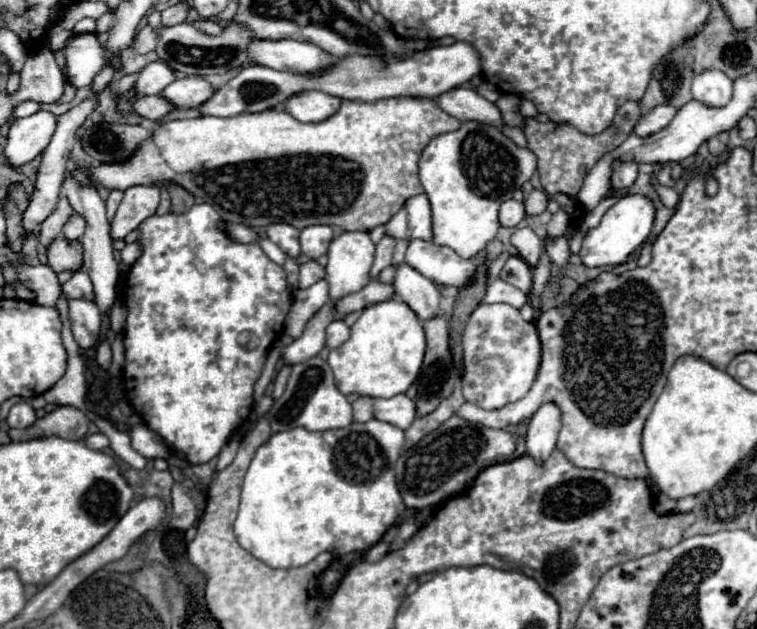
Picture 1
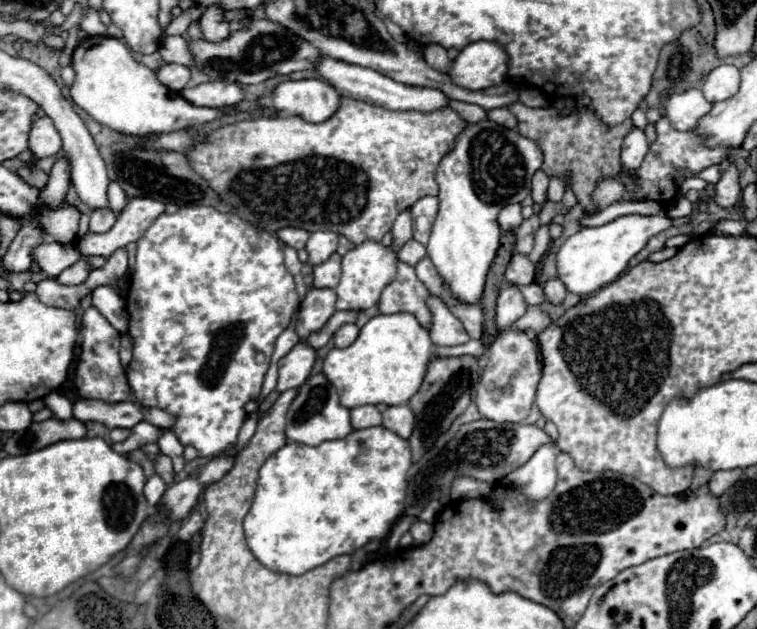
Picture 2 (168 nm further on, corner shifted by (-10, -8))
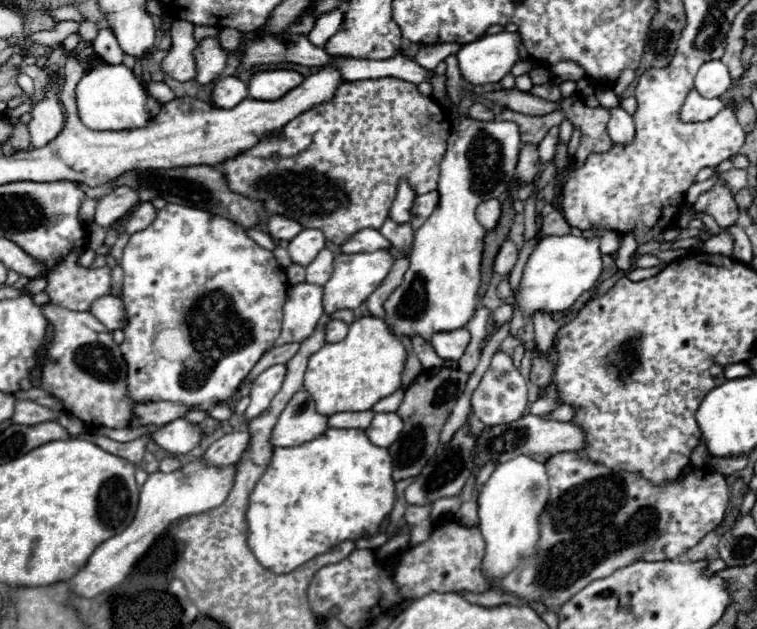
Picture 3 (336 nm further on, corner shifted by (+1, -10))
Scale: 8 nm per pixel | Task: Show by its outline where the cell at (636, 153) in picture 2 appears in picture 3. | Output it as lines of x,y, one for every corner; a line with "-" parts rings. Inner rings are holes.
621,106
609,108
609,112
611,112
611,120
607,124
607,132
609,132
611,140
615,144
629,144
635,136
633,118

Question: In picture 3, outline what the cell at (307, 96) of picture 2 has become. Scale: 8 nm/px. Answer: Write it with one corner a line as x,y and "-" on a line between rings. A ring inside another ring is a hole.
259,70
249,80
249,96
255,100
277,100
303,82
295,70

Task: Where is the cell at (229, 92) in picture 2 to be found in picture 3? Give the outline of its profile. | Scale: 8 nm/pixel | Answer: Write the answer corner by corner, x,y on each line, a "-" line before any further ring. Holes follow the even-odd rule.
237,76
221,78
217,80
211,98
213,98
213,104
217,104
219,108
233,108
247,98
247,84
241,82

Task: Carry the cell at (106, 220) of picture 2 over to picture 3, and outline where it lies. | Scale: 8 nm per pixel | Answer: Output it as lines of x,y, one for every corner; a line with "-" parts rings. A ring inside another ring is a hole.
117,186
105,198
99,200
97,212
95,212
95,222
99,226
109,228
115,220
119,220
125,212
129,212
137,202
139,202
139,196
137,196
137,192
133,192
133,188

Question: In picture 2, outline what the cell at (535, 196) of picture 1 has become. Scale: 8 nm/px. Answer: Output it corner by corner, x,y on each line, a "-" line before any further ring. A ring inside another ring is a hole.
538,170
534,174
534,180
532,180
532,198
534,198
534,202
540,204
540,206
546,204
548,202
546,192
548,192
548,176
542,170

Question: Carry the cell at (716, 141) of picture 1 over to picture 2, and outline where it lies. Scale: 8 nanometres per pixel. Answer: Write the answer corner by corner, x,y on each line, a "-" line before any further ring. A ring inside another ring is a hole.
730,160
728,168
722,172
722,178
720,182
716,184
716,194
714,194
714,200
724,206
724,208
730,208
738,202
738,196
740,196
740,186
738,186
738,176
740,176
740,170
736,168
736,164

